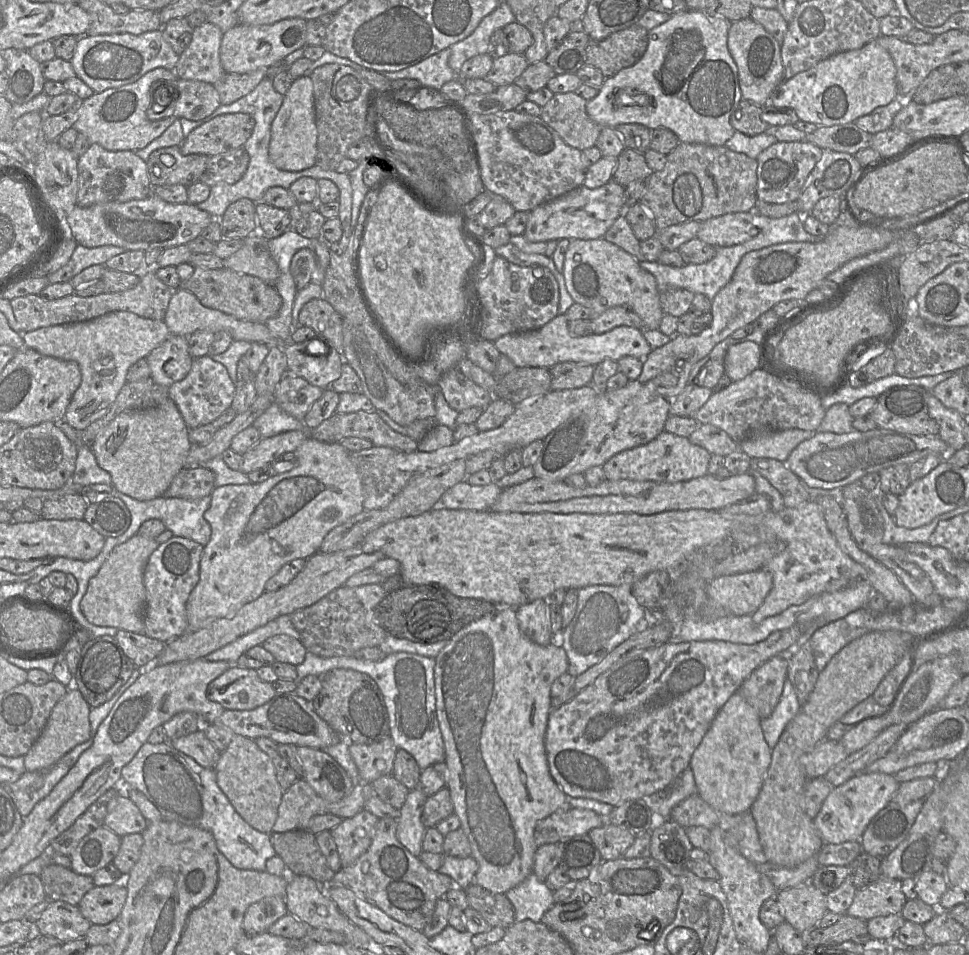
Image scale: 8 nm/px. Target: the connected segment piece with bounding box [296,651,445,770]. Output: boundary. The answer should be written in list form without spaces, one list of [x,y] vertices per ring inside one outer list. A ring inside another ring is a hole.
[[[307,651],[304,661],[296,666],[296,681],[308,675],[321,678],[336,668],[352,669],[370,676],[384,698],[389,716],[390,737],[398,749],[412,755],[423,770],[445,761],[444,742],[436,713],[434,665],[433,658],[407,652],[389,654],[381,661],[372,662],[346,656],[324,658]]]

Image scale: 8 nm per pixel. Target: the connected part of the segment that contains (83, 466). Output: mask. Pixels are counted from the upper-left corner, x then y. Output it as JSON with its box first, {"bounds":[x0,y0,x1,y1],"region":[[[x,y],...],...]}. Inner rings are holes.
{"bounds":[71,446,112,486],"region":[[[77,446],[76,466],[71,483],[82,486],[112,484],[110,474],[99,466],[90,446]]]}

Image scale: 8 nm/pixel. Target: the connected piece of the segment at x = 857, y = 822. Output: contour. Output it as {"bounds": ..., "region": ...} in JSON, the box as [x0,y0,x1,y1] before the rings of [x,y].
{"bounds":[813,772,899,844],"region":[[[874,772],[858,774],[834,787],[813,819],[823,841],[830,844],[859,841],[871,819],[891,802],[899,785],[894,775]]]}

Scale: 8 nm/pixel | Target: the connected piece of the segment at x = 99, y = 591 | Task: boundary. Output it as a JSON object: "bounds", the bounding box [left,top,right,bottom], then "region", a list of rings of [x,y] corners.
{"bounds":[80,534,159,634],"region":[[[136,534],[112,549],[99,572],[89,580],[86,593],[80,602],[81,611],[90,623],[138,634],[144,633],[144,570],[150,555],[159,545],[154,538]]]}

